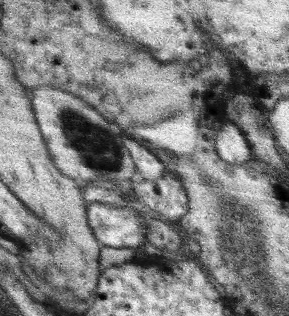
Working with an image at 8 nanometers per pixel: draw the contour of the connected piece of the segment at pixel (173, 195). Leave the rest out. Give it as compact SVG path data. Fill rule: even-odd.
M168 170L166 176L159 180L140 178L134 188L138 192L140 205L149 206L173 223L188 212L187 188L172 170Z

